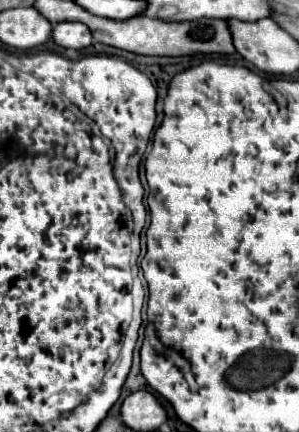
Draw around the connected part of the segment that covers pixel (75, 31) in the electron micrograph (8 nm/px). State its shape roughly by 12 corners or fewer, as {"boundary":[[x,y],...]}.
{"boundary":[[80,22],[54,24],[54,40],[62,48],[92,44],[88,26]]}

